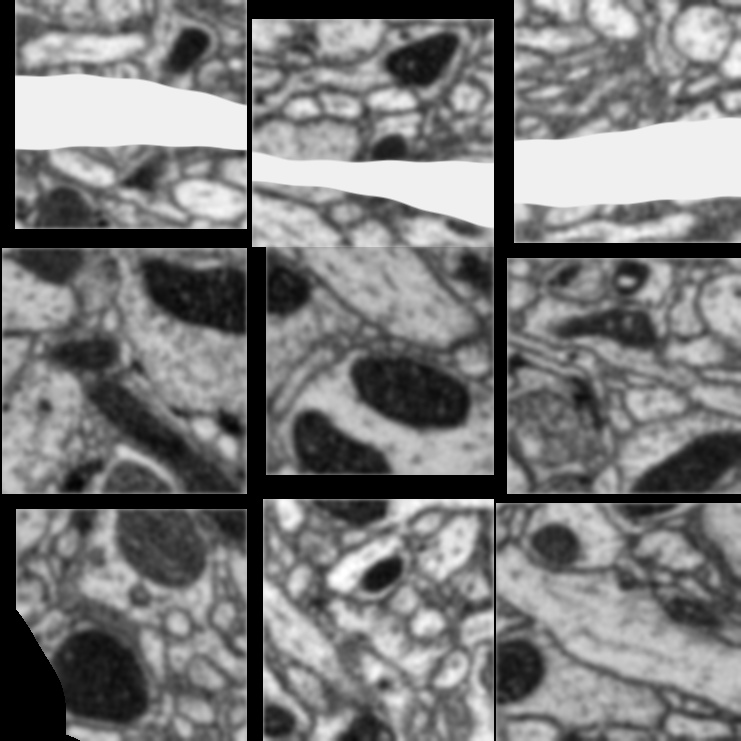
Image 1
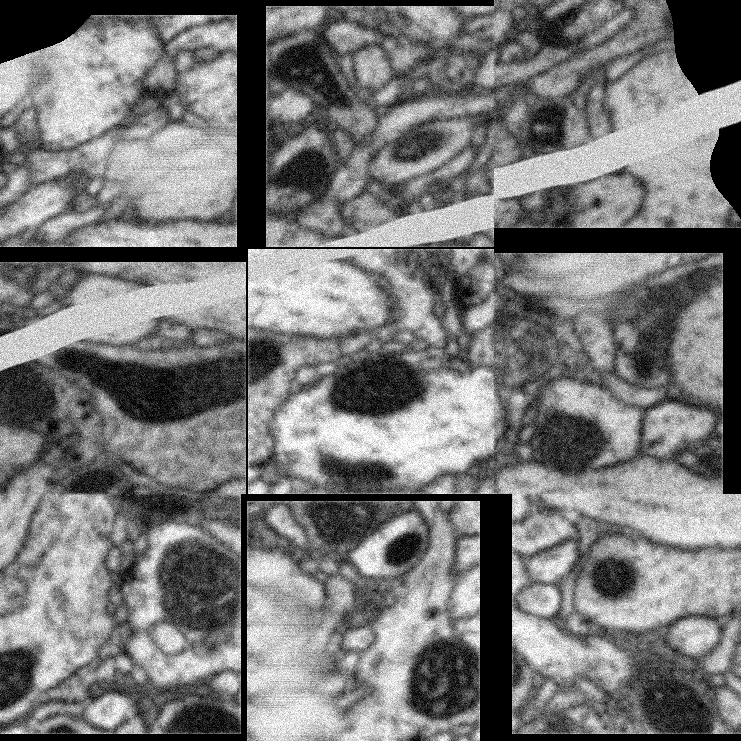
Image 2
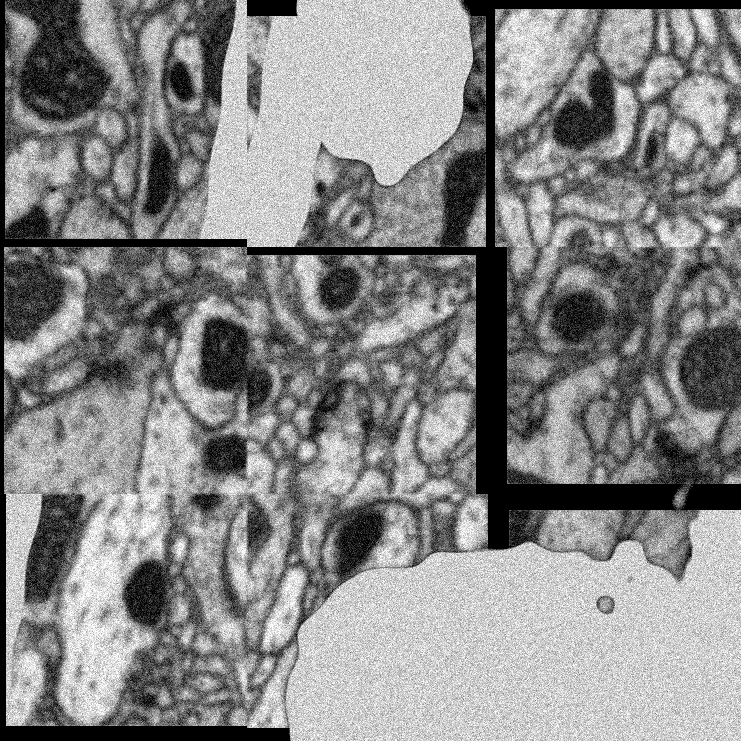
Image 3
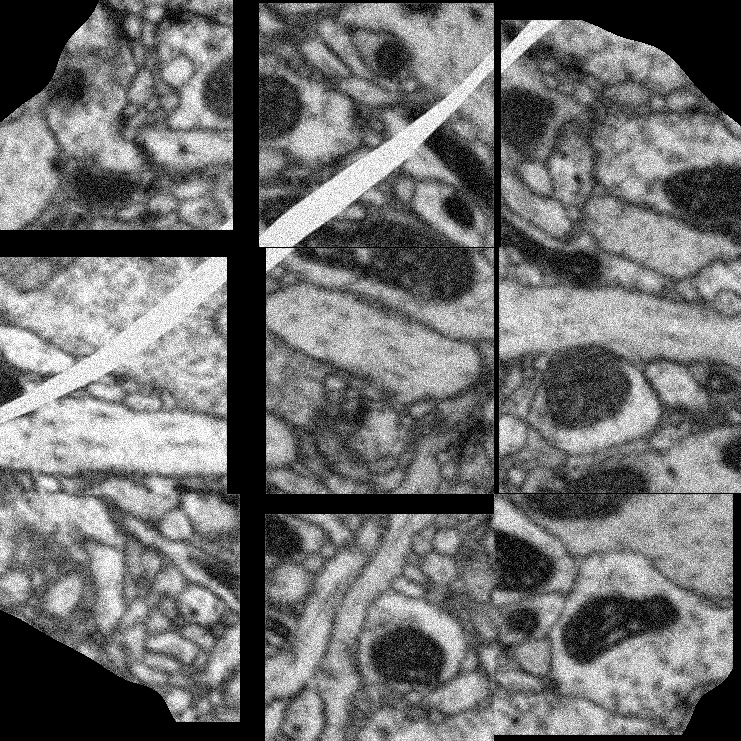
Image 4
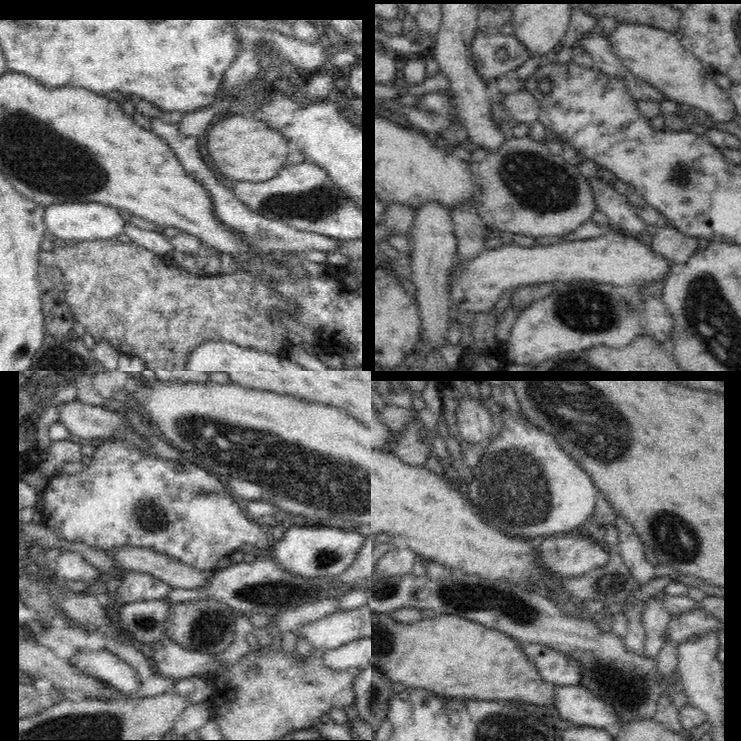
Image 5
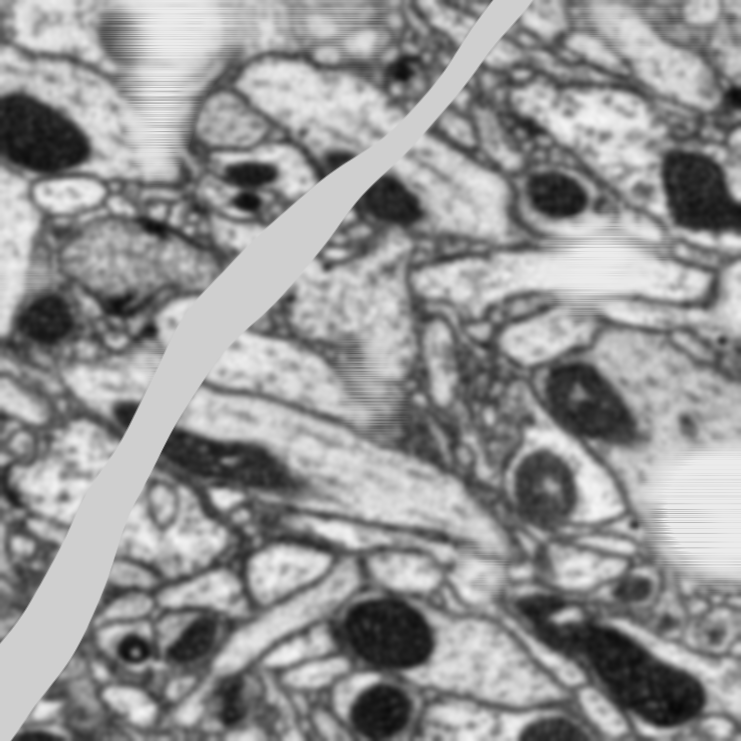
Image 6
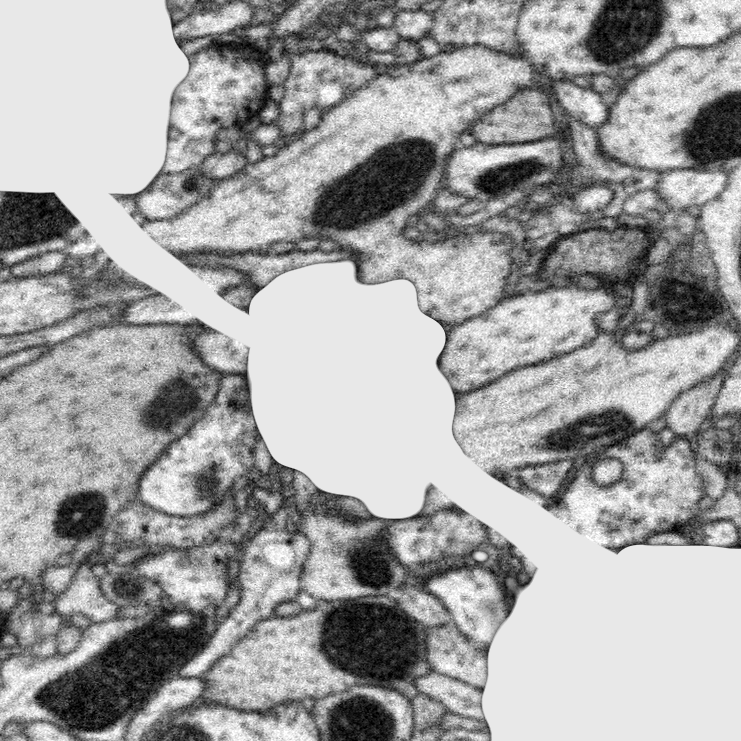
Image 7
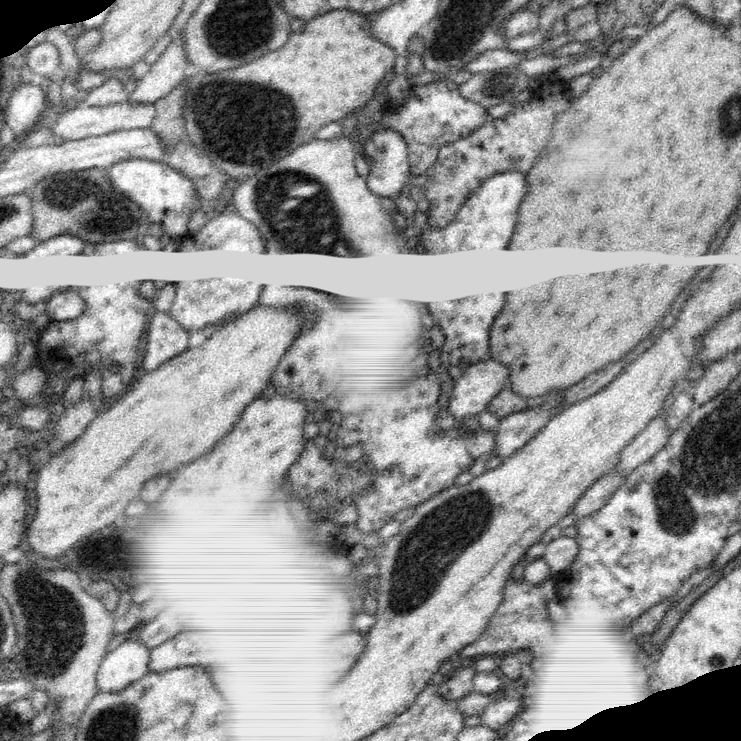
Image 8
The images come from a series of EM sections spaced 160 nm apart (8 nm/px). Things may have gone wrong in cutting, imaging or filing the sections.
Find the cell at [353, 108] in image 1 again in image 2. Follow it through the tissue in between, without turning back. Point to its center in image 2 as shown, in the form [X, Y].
[173, 138]

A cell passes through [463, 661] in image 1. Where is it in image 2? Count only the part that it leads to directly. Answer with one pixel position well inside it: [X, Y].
[542, 600]

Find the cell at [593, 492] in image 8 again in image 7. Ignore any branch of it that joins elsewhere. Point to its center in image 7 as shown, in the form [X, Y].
[218, 167]

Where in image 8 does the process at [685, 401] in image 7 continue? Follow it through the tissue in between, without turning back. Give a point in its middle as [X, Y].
[75, 418]

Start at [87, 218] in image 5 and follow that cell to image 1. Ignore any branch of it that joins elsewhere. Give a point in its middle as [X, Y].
[207, 198]

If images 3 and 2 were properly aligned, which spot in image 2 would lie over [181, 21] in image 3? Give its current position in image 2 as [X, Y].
[337, 584]

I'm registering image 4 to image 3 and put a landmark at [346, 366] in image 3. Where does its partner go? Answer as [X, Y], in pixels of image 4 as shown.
[464, 710]

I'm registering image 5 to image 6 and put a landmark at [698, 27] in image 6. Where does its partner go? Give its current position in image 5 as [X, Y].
[680, 15]

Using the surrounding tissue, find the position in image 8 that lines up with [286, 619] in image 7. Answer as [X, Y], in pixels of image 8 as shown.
[351, 109]

